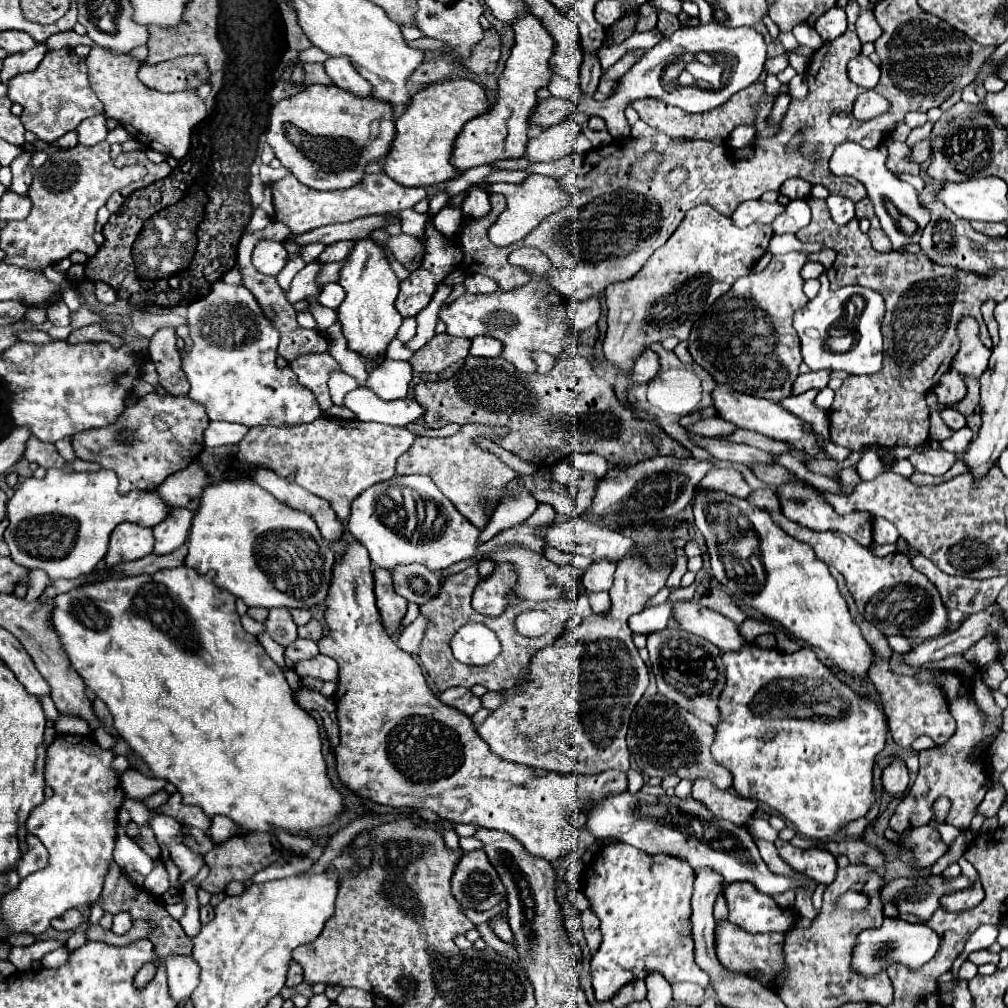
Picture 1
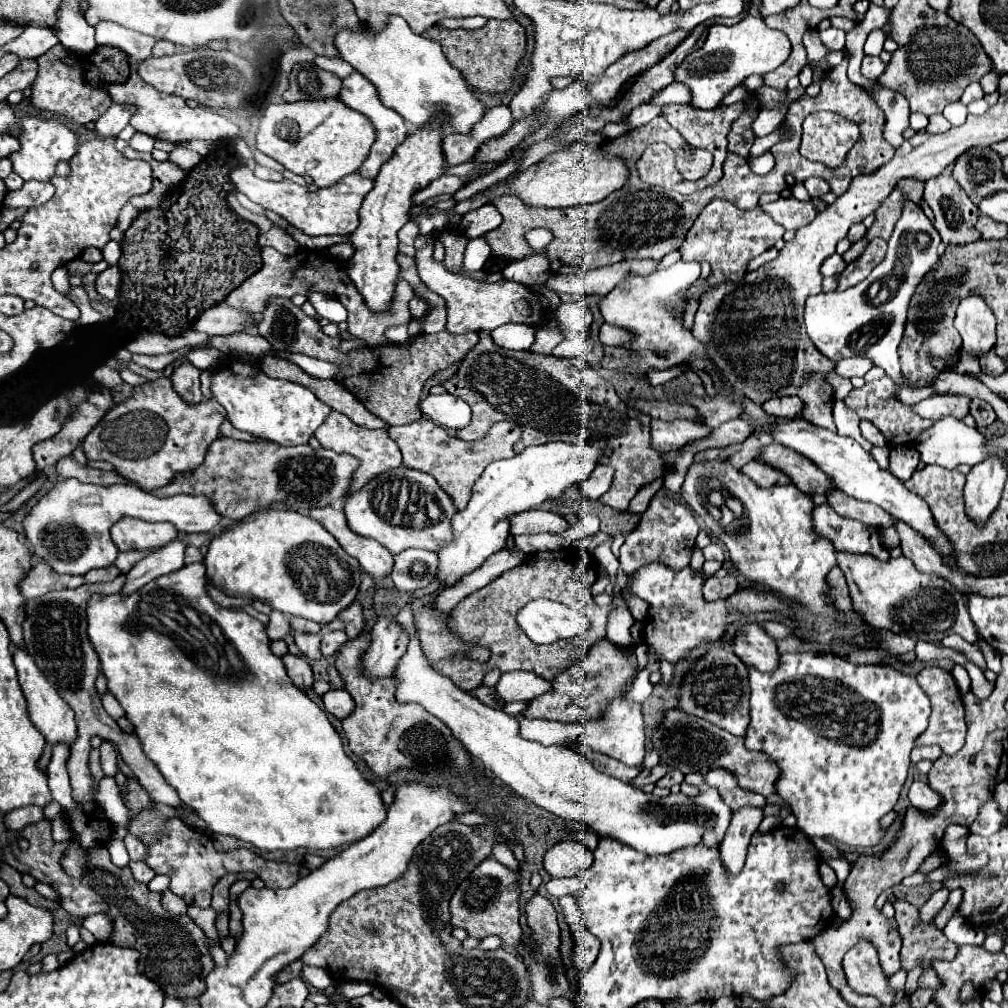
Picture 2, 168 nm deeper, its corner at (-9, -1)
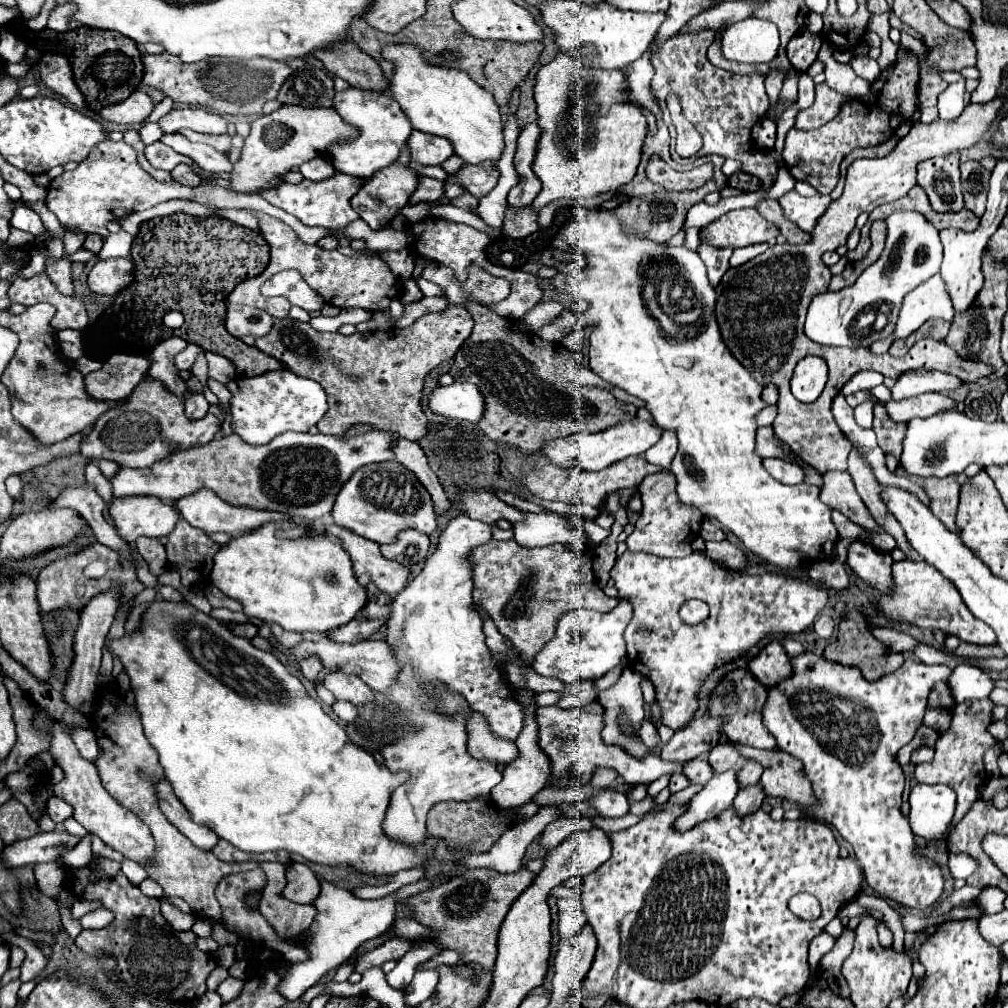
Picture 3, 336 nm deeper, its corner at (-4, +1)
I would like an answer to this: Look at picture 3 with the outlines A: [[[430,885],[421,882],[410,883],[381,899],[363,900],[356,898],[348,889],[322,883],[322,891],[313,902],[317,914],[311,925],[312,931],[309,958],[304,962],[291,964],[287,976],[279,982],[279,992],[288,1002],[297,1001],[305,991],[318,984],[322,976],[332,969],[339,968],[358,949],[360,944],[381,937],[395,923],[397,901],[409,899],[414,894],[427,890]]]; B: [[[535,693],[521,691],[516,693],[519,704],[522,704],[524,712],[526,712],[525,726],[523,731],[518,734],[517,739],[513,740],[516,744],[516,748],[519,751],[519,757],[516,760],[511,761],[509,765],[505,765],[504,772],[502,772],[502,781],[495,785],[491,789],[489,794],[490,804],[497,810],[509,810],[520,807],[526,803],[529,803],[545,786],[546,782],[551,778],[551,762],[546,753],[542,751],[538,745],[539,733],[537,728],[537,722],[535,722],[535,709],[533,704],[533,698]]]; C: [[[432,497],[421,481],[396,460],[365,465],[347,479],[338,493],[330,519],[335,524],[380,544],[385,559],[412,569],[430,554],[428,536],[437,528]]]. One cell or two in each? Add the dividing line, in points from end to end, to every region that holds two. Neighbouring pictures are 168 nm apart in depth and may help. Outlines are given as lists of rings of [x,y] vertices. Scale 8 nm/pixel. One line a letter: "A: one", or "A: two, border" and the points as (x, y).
A: one
B: one
C: two, border (427, 536), (423, 532), (407, 528), (392, 543), (380, 545)

